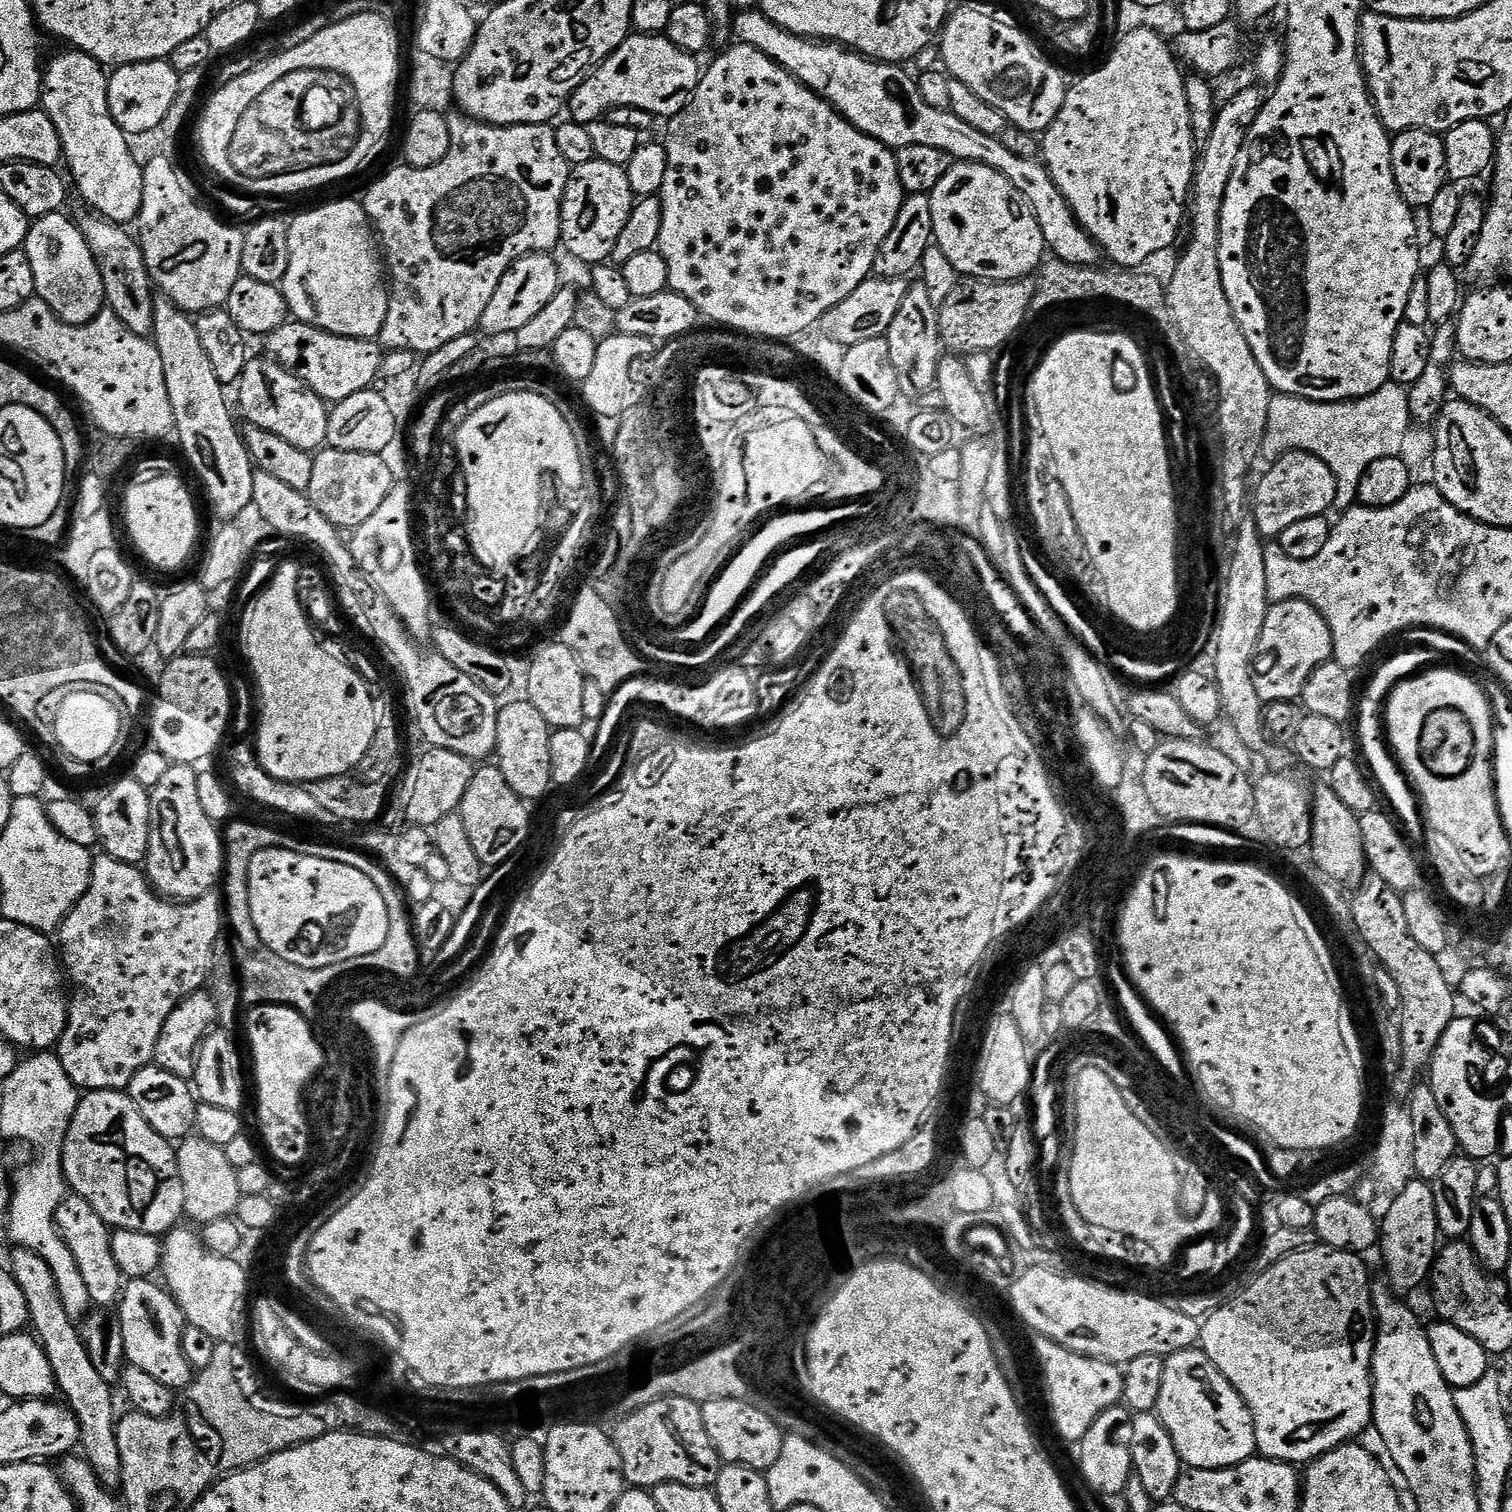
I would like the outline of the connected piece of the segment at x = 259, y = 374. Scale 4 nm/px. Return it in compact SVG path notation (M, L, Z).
M264 354L257 360L256 357L249 359L246 370L240 375L239 388L240 408L248 424L270 430L270 434L278 434L278 438L286 438L286 442L298 446L298 450L315 453L327 445L329 405L278 361Z

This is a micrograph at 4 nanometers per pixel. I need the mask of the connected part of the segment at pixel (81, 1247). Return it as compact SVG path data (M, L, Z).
M69 1194L58 1206L56 1226L66 1246L70 1246L70 1254L74 1254L74 1262L78 1262L78 1271L82 1274L82 1282L86 1282L86 1290L90 1290L93 1305L100 1310L111 1309L121 1299L126 1277L118 1270L118 1262L114 1262L110 1225L100 1217L98 1210L94 1210L94 1206L90 1206L90 1202L86 1202L86 1198Z

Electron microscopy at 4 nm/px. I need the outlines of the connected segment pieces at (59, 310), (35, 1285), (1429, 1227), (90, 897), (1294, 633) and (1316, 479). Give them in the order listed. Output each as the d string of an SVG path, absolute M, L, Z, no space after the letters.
M59 211L37 217L29 225L24 251L34 272L37 297L66 323L84 325L103 311L105 288L85 236L75 221L65 214Z
M17 1247L12 1251L12 1258L8 1262L9 1269L19 1288L26 1298L29 1321L35 1335L42 1345L55 1375L57 1389L67 1402L69 1408L79 1422L81 1443L80 1448L88 1465L95 1472L95 1476L102 1482L104 1488L116 1490L122 1486L121 1482L121 1454L118 1451L116 1438L116 1413L112 1402L112 1386L103 1381L98 1370L94 1370L86 1354L84 1341L79 1327L73 1325L73 1317L66 1314L62 1306L57 1280L41 1256L34 1254L28 1248Z
M1415 1178L1405 1189L1391 1197L1392 1205L1388 1213L1382 1216L1382 1248L1384 1244L1384 1268L1388 1271L1387 1283L1397 1293L1412 1292L1424 1279L1431 1277L1438 1255L1438 1243L1441 1239L1438 1218L1436 1217L1436 1194L1433 1185L1427 1180Z
M107 854L97 855L93 859L92 881L86 894L72 907L58 929L58 937L60 936L58 952L62 957L67 979L70 981L70 999L68 1000L68 1021L65 1032L54 1048L54 1055L62 1062L62 1070L66 1070L67 1077L77 1089L83 1091L123 1091L127 1089L129 1082L133 1080L138 1070L149 1067L155 1061L158 1038L162 1034L162 1026L166 1026L166 1018L170 1018L170 1014L174 1014L174 1010L183 1000L188 996L193 996L207 985L204 983L207 982L208 975L212 972L212 963L216 960L216 943L220 940L220 927L225 927L225 924L226 908L219 895L216 897L216 894L209 894L187 902L169 900L152 887L147 875L137 865L116 860Z
M1305 600L1275 601L1262 622L1262 634L1254 657L1254 686L1258 690L1258 698L1268 704L1295 701L1303 693L1310 674L1314 674L1318 666L1329 663L1333 656L1330 626L1313 604Z
M1293 450L1285 452L1260 480L1256 488L1256 513L1254 519L1261 537L1279 537L1286 526L1292 526L1302 518L1323 516L1336 503L1336 476L1326 462L1310 452Z

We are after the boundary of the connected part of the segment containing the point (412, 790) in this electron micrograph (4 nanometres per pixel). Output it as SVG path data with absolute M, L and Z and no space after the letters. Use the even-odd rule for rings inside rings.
M429 747L427 751L422 753L413 764L411 761L407 765L406 771L402 776L402 781L404 780L404 816L409 820L407 823L420 828L431 829L439 820L446 818L446 814L459 809L462 798L472 781L474 764L473 761L468 760L462 754L454 754L454 750Z

